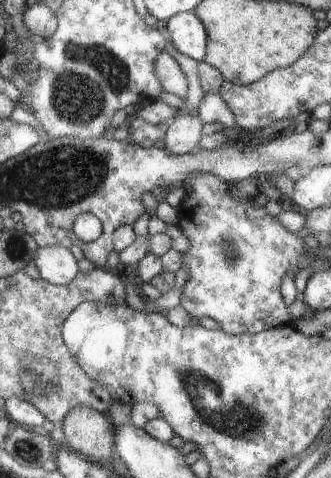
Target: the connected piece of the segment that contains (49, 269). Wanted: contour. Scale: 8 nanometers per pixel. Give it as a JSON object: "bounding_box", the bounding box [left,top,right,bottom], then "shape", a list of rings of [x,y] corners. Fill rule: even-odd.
{"bounding_box":[33,244,78,285],"shape":[[[60,244],[37,247],[33,252],[33,262],[39,279],[53,285],[67,284],[78,272],[76,259]]]}

